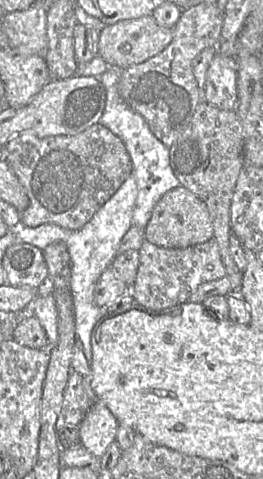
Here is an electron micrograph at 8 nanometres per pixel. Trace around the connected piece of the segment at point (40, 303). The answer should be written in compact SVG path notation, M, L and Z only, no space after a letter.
M41 296L34 298L25 308L25 317L35 316L47 334L47 344L41 348L51 352L58 338L57 309L53 296Z

